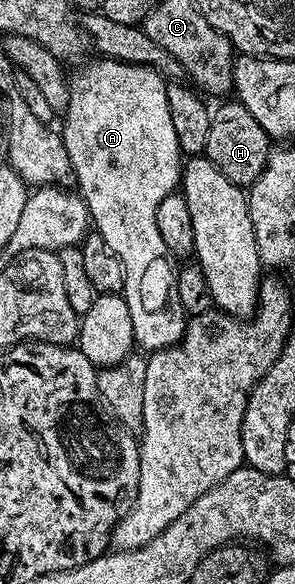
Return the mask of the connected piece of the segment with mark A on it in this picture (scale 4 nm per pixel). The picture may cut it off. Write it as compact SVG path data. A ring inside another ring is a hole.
M110 57L96 60L87 62L74 77L72 74L68 78L69 102L63 110L65 126L59 129L61 141L71 159L79 196L89 208L92 228L103 235L125 272L123 296L131 311L134 342L145 351L170 349L185 333L187 316L177 290L178 270L173 267L174 258L169 256L163 235L159 235L157 222L163 199L178 192L183 168L179 139L175 139L175 127L171 124L171 107L167 107L169 85L166 78L146 65L127 65Z

